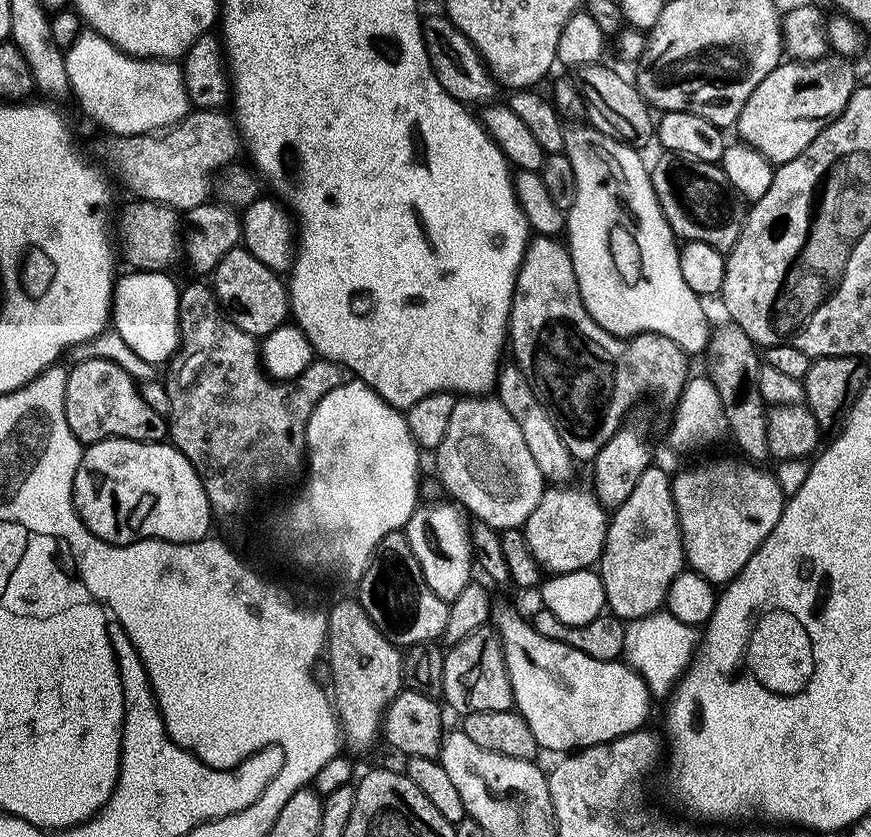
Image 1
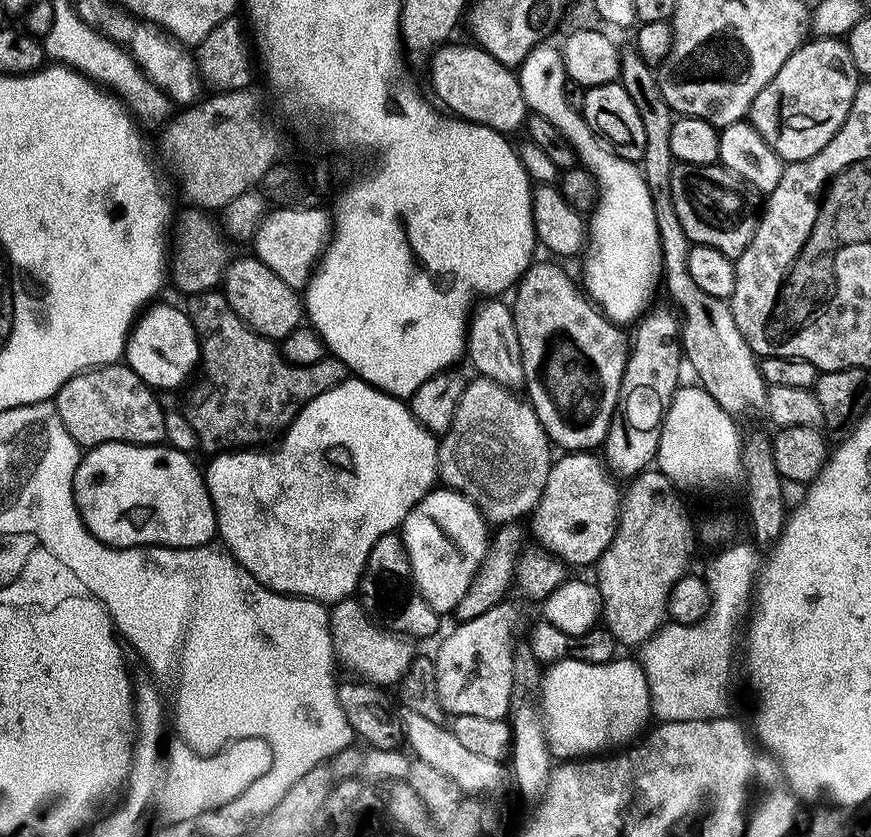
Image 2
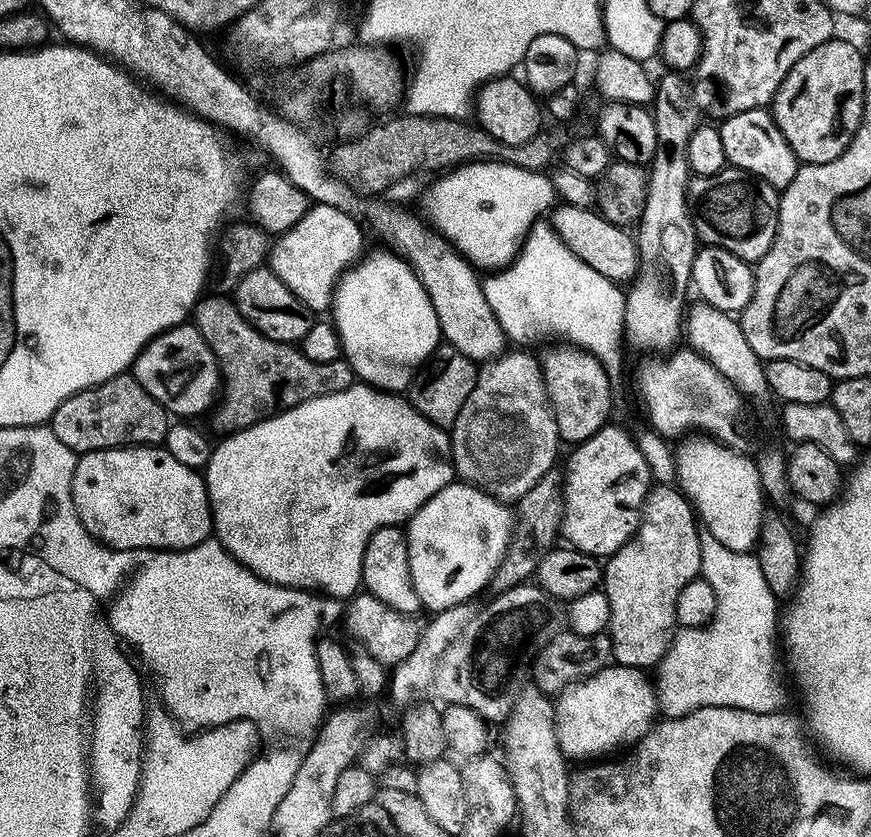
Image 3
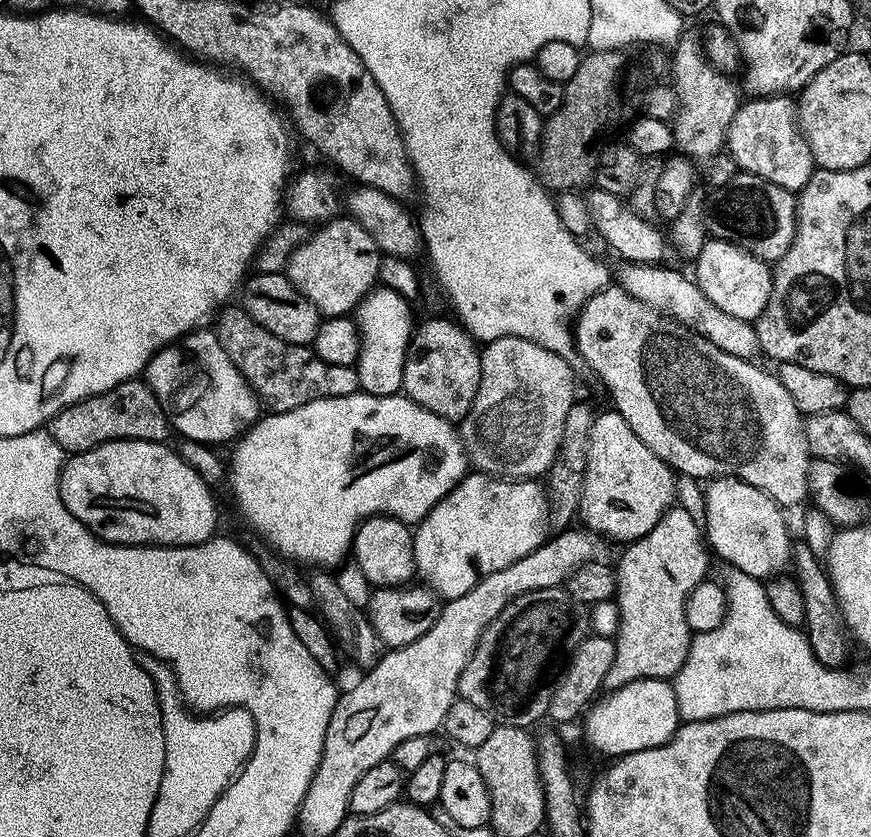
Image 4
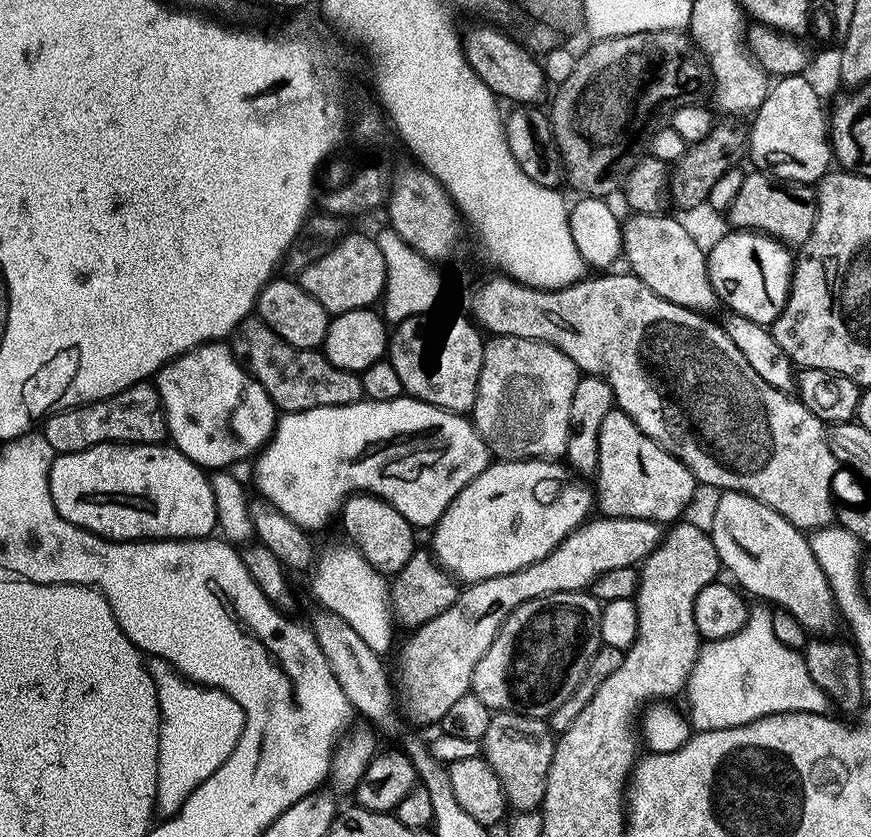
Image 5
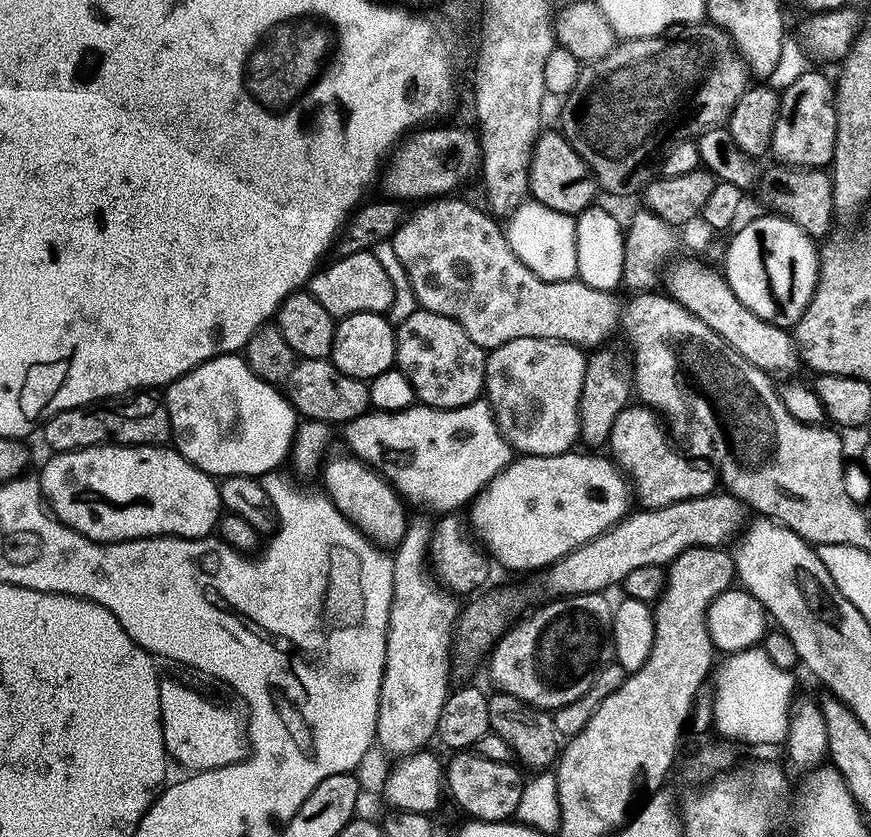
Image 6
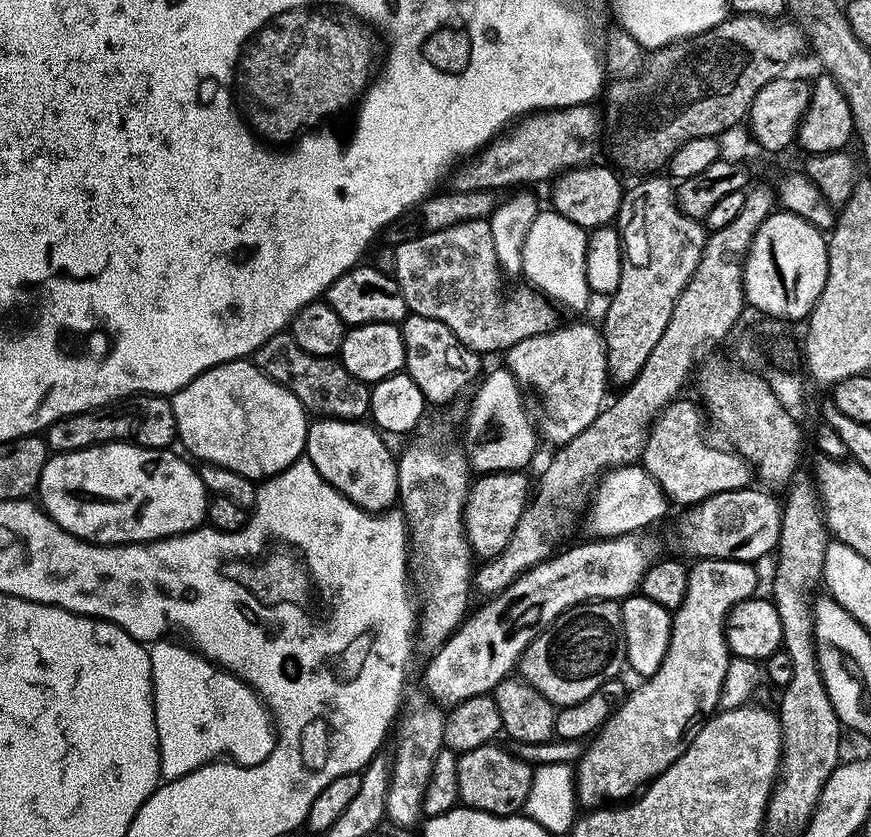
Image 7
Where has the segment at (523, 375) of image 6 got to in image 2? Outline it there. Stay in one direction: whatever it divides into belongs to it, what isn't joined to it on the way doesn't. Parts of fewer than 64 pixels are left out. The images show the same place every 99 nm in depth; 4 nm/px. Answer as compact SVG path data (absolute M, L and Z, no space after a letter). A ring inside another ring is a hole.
M475 379L468 380L462 402L458 402L458 410L454 410L454 422L450 422L450 426L439 437L436 471L439 483L445 489L460 492L478 508L485 520L499 526L519 521L535 509L546 486L554 455L542 422L538 422L538 414L523 395L493 380Z

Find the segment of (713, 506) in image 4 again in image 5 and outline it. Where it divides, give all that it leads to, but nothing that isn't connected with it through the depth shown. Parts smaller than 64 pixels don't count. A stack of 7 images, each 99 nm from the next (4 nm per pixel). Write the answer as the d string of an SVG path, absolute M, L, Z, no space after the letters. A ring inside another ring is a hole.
M741 492L719 493L720 501L712 512L712 528L710 535L714 542L714 550L718 550L721 565L733 576L735 583L749 597L761 596L769 605L785 608L798 622L802 622L804 631L809 634L824 634L827 628L832 628L838 622L836 599L826 582L826 574L822 574L822 566L818 566L818 558L814 558L809 537L801 529L782 518L770 506L758 502L758 498L750 498Z

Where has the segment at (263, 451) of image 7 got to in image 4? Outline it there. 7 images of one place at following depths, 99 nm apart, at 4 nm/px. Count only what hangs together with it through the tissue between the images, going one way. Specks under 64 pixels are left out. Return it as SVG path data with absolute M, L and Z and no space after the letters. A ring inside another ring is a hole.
M197 330L187 332L173 344L167 344L160 348L150 358L146 369L146 382L150 390L158 398L162 410L168 416L168 423L173 429L181 433L183 439L221 446L229 440L235 441L249 426L256 423L258 419L258 401L252 393L252 388L242 378L242 374L230 362L230 354L222 350L222 342L218 342L215 331Z

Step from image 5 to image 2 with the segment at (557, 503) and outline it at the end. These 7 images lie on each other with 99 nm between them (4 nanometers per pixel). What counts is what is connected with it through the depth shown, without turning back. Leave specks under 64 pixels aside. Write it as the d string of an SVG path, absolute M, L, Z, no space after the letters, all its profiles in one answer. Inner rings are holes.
M436 488L410 510L400 535L411 560L413 583L435 612L455 611L462 595L480 568L490 539L488 522L476 506L460 492Z

